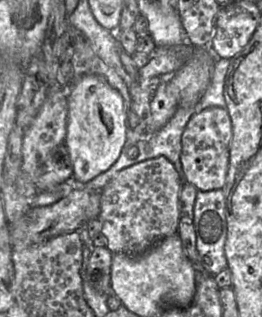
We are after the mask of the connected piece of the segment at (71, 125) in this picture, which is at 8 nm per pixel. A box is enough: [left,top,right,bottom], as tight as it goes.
[65,75,127,183]

